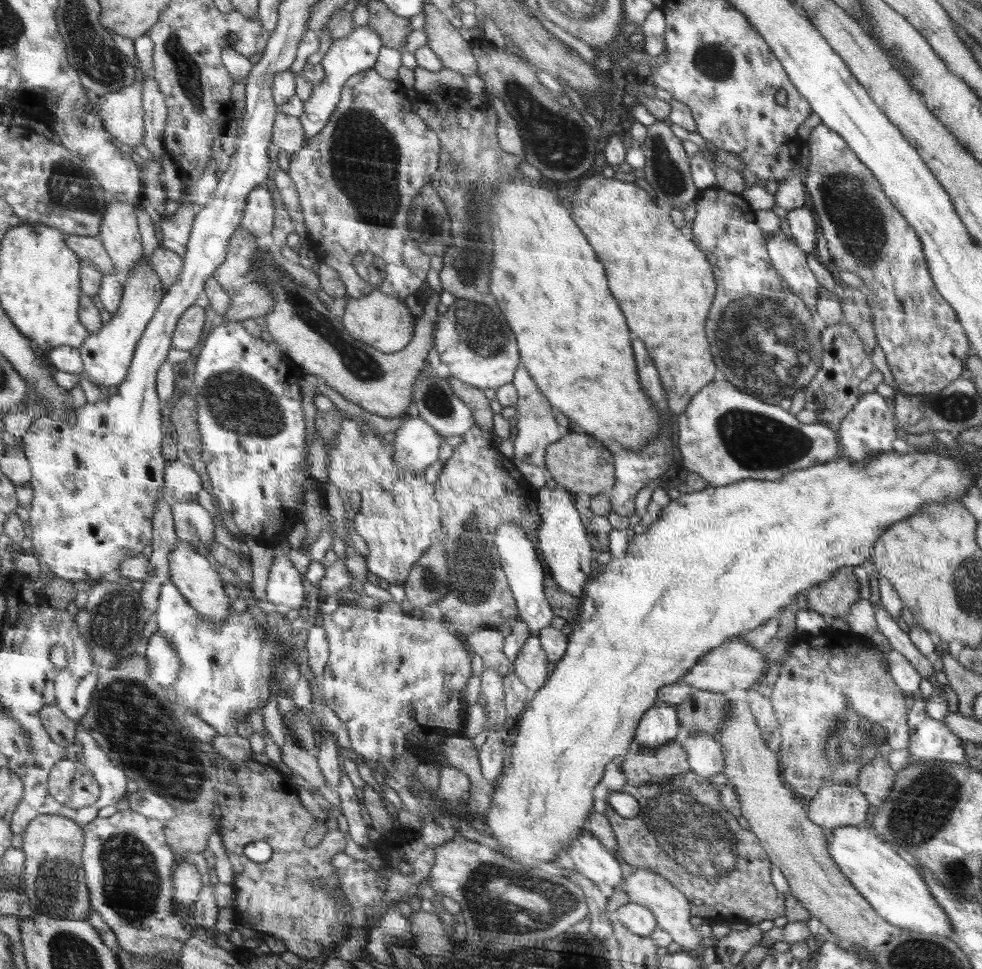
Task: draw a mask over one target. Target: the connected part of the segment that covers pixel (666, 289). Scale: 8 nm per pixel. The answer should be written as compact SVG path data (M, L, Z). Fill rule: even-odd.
M604 175L592 176L592 178L588 178L580 184L580 188L574 192L569 203L572 208L572 220L584 232L584 236L592 244L591 247L596 251L598 258L604 260L604 268L608 268L608 280L612 280L612 296L616 296L616 300L620 300L620 308L624 308L624 316L628 316L628 328L632 328L636 338L640 338L640 340L644 340L644 344L648 344L648 352L652 352L652 360L656 360L656 368L660 368L660 376L664 376L662 382L664 382L663 387L666 389L669 406L672 406L670 408L671 413L679 415L690 406L694 396L703 390L702 386L714 381L714 372L716 372L716 366L714 366L714 360L712 360L712 354L710 354L710 346L708 346L708 340L706 340L706 332L704 332L706 316L708 316L708 310L710 310L714 294L716 294L712 265L692 240L688 240L685 234L680 234L681 230L678 230L678 226L670 220L669 210L662 212L654 204L650 194L646 194L646 191L642 190L635 182L620 182L620 180L612 177L607 178Z

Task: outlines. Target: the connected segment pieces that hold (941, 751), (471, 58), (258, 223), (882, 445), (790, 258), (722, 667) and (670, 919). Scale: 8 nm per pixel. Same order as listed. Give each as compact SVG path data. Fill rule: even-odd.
M919 690L912 695L915 699L908 715L911 729L908 762L934 760L946 763L965 763L962 738L958 738L941 720L932 718L926 710L926 700Z
M424 1L421 14L425 22L423 32L427 36L427 45L442 61L444 68L463 76L478 76L478 66L470 43L452 26L449 13Z
M264 185L256 187L248 196L242 227L256 237L272 232L274 210L271 191Z
M877 391L861 395L852 410L837 424L842 456L851 461L863 462L864 459L870 459L872 455L892 452L896 426L894 426L894 416L892 416L892 410L888 408L888 403Z
M780 230L773 232L768 239L768 254L771 256L771 263L777 269L779 275L787 281L792 291L806 301L810 311L817 312L815 307L818 298L818 281L806 263L807 254L794 242L792 236L785 235Z
M739 636L708 651L681 680L693 689L726 693L734 688L744 690L752 688L765 674L766 669L767 661L764 652L760 652L758 648L748 644L742 636Z
M637 868L631 874L626 873L618 887L626 892L630 903L636 903L649 908L657 920L657 926L665 930L672 937L672 940L677 942L687 952L698 953L703 949L700 941L703 938L714 936L712 925L704 922L702 926L694 928L690 924L690 901L667 877L660 876L660 873L655 873L650 869Z

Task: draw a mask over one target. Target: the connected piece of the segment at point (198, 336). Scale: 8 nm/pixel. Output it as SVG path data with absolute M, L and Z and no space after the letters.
M201 302L184 314L175 332L174 348L193 352L195 346L200 344L204 330L206 330L206 310L204 303Z

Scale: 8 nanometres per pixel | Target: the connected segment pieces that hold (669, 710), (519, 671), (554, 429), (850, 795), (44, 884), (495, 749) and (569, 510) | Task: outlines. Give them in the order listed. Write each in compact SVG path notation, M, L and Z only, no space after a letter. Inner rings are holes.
M655 705L646 712L640 720L635 732L634 742L639 744L640 749L658 749L658 746L670 742L678 728L678 712L674 705Z
M530 635L516 657L516 673L531 694L542 689L547 678L548 657L540 639Z
M519 364L519 368L515 372L515 378L511 382L517 390L518 402L515 405L517 409L517 433L512 437L514 458L544 468L546 463L547 448L562 438L558 430L558 423L554 418L553 407L546 396L543 395L535 379L523 364Z
M854 785L824 787L808 800L808 816L824 833L841 826L859 826L866 821L868 808L870 803Z
M58 814L42 815L31 822L23 834L27 856L23 877L31 903L55 920L90 920L94 911L83 854L87 844L84 827Z
M498 727L489 730L488 738L478 752L481 773L492 785L497 784L506 763L507 746L498 734Z
M557 484L555 488L541 487L539 488L539 513L541 522L538 528L538 548L544 556L547 567L550 569L552 579L566 593L580 598L584 584L590 578L592 572L592 546L586 538L586 530L584 530L583 519L576 507L576 495L568 489Z

